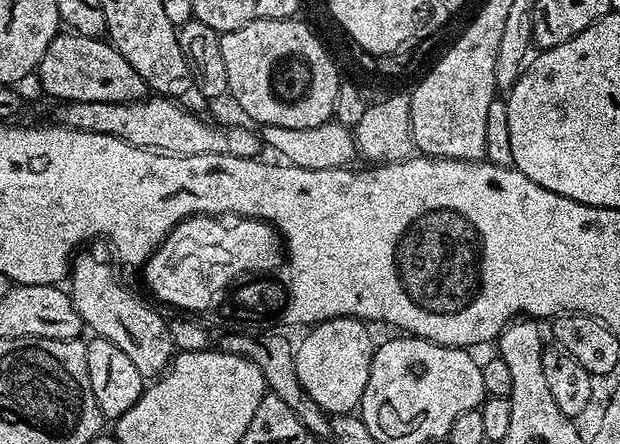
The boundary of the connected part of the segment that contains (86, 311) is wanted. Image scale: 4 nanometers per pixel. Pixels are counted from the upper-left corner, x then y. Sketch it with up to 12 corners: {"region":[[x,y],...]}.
{"region":[[95,243],[69,292],[94,336],[117,343],[144,379],[176,352],[168,322],[115,282]]}

